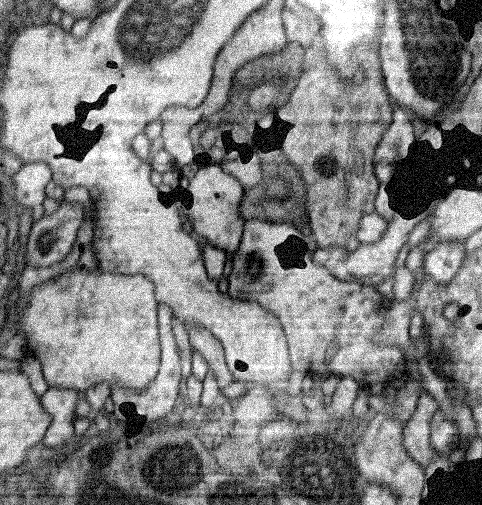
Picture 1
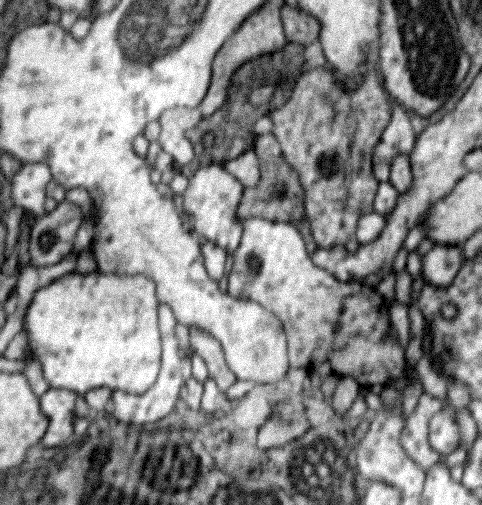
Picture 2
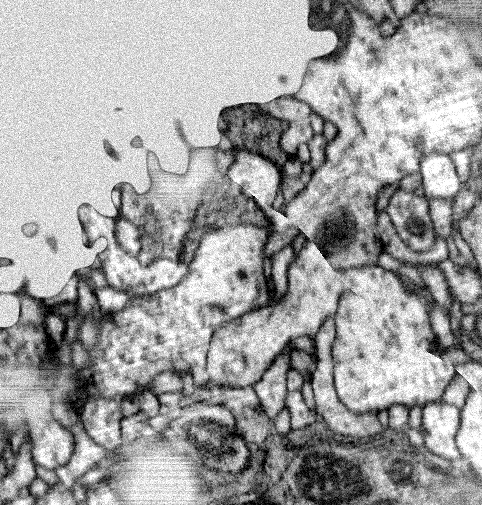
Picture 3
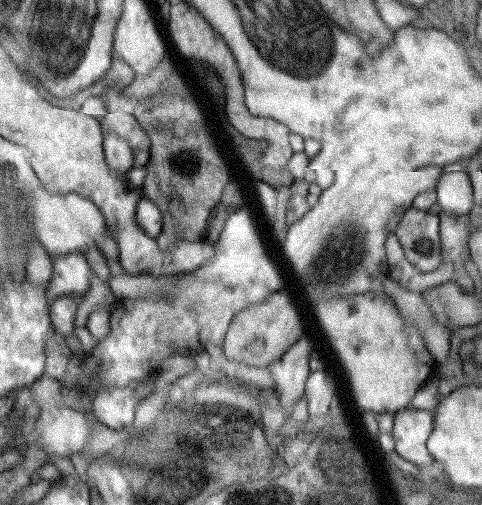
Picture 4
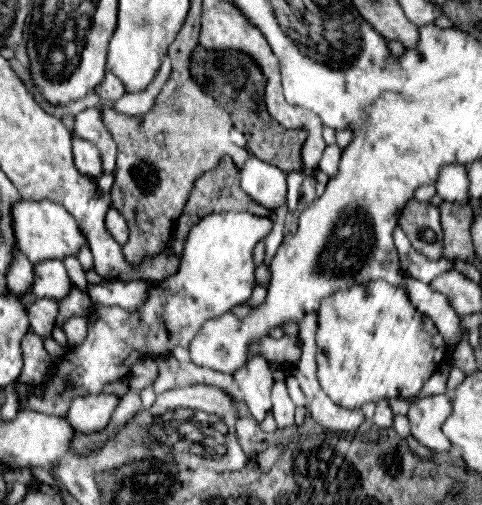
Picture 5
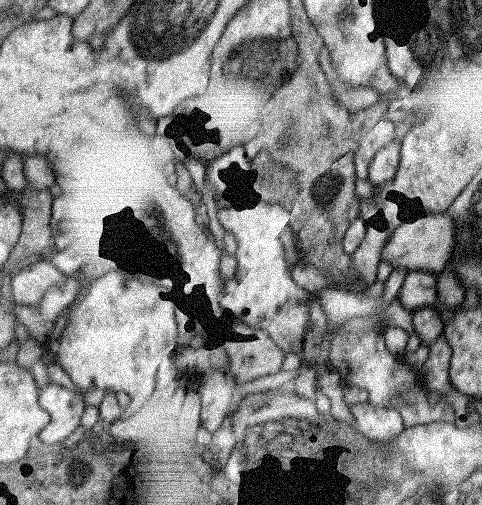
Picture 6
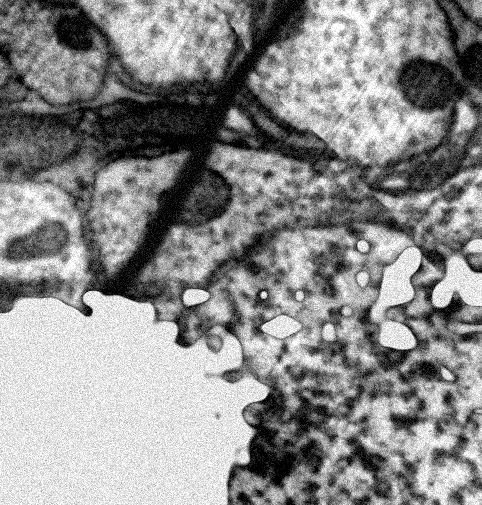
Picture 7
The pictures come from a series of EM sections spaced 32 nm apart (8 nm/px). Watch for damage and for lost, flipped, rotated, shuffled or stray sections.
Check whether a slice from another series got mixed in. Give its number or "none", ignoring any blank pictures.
7

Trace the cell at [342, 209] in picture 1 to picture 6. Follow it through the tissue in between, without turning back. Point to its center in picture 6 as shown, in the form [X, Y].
[331, 153]

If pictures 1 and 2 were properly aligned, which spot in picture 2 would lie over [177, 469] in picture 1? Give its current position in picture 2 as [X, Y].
[177, 469]

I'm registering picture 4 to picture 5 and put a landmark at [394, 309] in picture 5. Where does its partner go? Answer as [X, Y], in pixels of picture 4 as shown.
[379, 324]

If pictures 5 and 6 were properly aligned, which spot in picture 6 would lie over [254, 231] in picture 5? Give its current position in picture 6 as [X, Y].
[237, 222]

